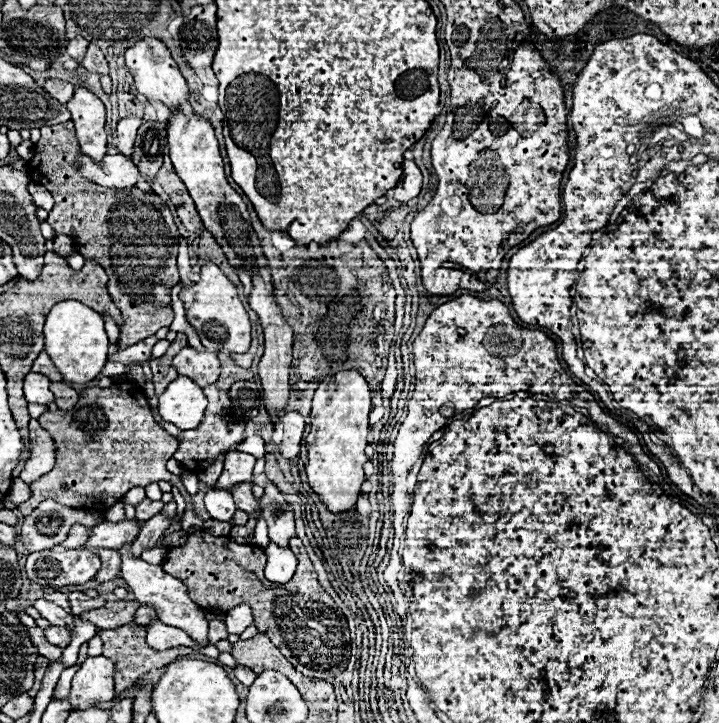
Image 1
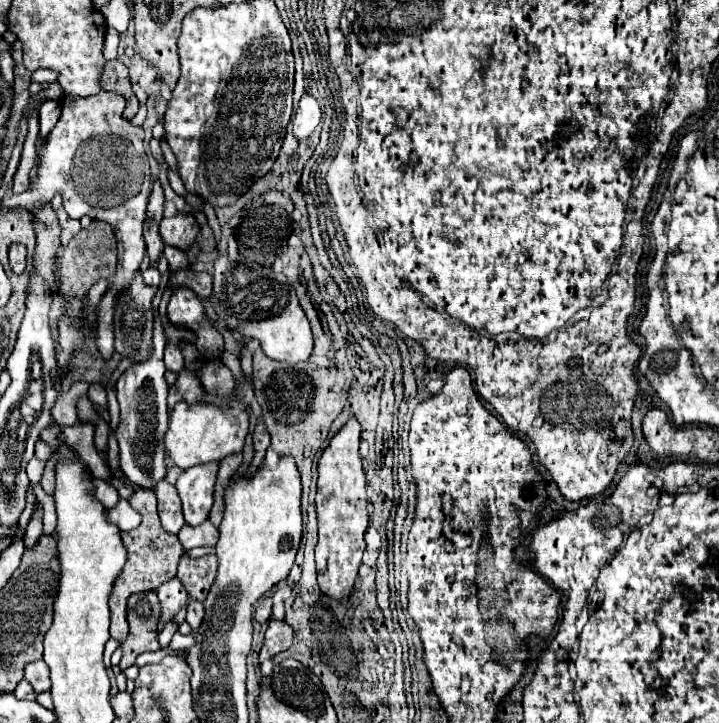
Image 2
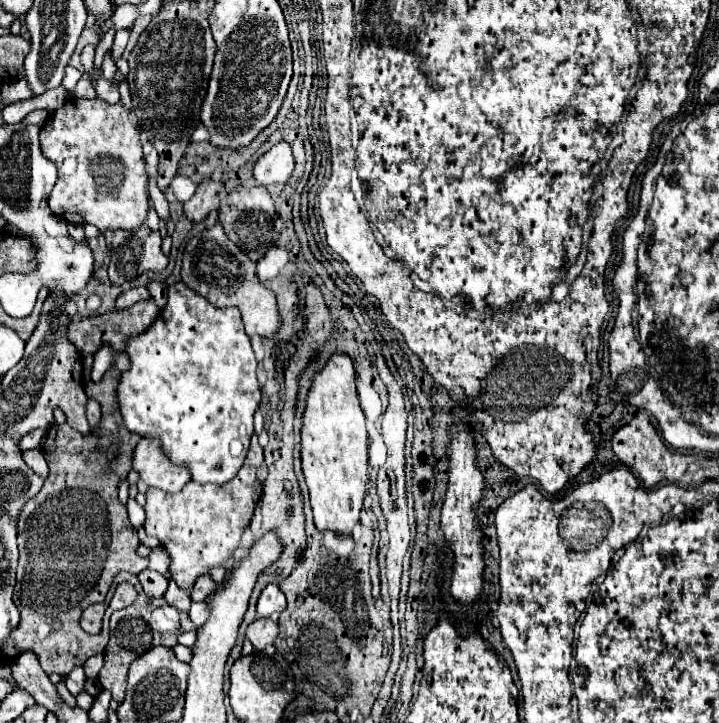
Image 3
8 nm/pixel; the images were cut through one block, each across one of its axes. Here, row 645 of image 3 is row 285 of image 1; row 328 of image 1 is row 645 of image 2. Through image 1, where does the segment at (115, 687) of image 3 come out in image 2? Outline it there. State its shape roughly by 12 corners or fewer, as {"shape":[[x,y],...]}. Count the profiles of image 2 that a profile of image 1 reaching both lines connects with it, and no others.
{"shape":[[156,592],[128,600],[128,638],[122,670],[142,652],[160,650],[156,634],[160,604]]}

